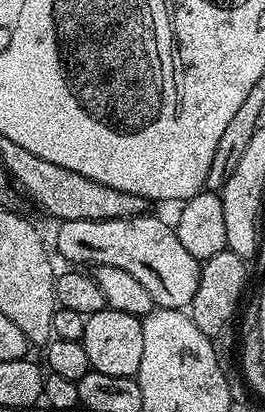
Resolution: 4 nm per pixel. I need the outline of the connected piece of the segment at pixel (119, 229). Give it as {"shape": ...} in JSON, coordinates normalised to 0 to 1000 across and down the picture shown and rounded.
{"shape":[[[581,519],[498,524],[494,529],[404,529],[400,534],[238,534],[215,551],[215,612],[275,646],[449,646],[449,655],[479,655],[570,714],[581,740],[600,748],[709,750],[736,723],[736,704],[751,704],[751,665],[758,641],[706,617],[691,587],[675,587],[664,551],[649,541],[619,544]]]}

